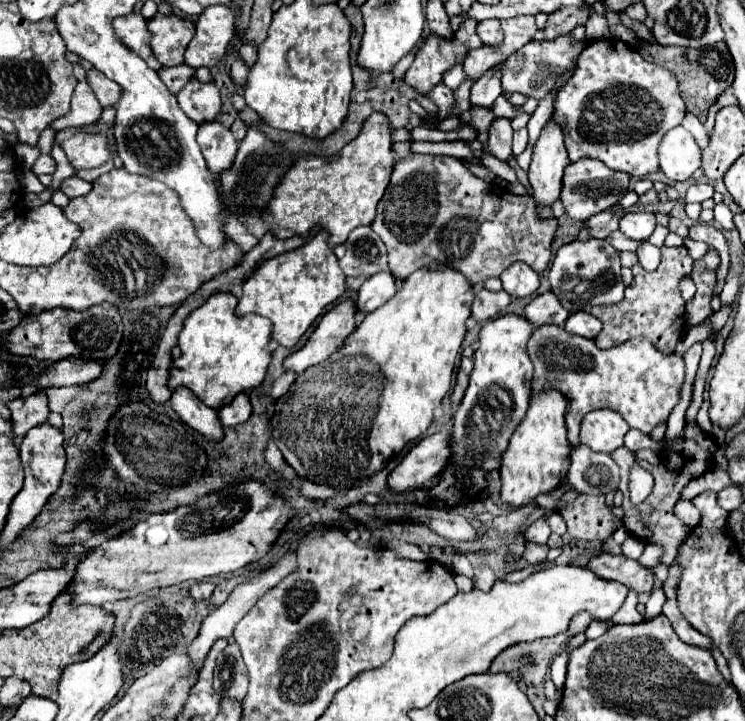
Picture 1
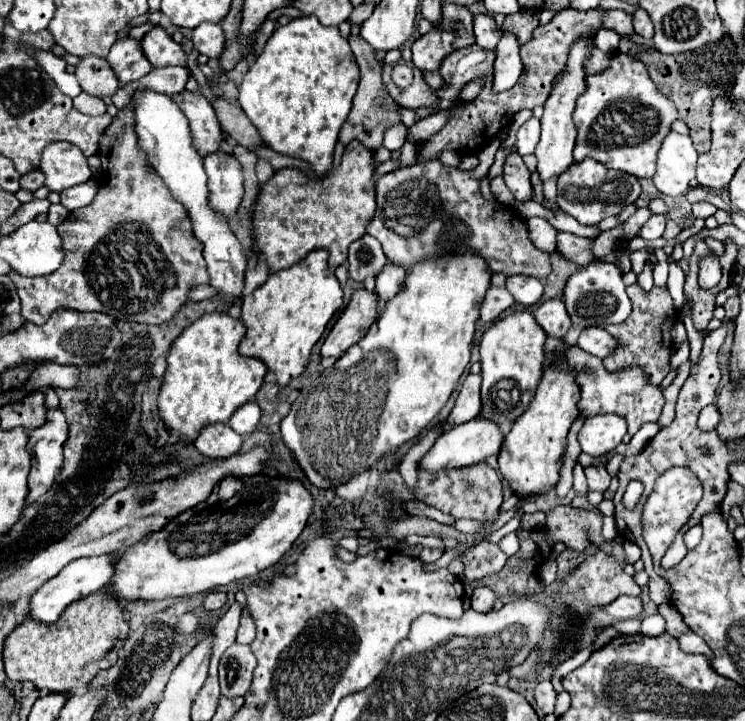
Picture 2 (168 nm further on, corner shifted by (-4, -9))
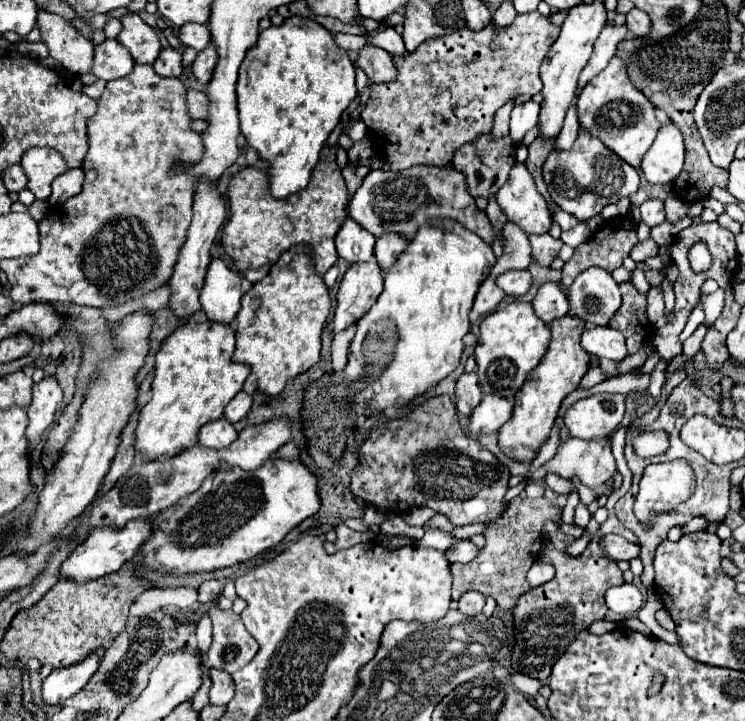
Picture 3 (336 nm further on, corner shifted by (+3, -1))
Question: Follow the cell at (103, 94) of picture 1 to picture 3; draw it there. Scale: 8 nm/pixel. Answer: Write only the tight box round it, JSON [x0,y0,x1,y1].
[38,11,94,75]

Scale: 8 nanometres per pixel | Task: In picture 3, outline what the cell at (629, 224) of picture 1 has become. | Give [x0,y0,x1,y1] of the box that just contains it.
[640,199,666,227]

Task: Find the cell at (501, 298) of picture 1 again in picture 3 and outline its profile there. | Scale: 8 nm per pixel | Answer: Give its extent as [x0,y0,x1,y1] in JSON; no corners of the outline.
[474,273,504,315]

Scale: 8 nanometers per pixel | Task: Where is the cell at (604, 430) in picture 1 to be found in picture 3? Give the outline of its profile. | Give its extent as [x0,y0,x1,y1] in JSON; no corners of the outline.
[566,393,624,439]

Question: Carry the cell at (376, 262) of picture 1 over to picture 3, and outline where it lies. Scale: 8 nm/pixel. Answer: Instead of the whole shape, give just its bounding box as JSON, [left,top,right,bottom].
[336,219,376,263]

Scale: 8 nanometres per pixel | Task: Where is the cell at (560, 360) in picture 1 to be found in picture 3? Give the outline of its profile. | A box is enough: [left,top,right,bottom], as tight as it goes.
[574,503,590,529]

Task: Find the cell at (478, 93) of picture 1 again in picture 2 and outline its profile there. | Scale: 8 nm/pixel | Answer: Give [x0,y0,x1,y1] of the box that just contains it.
[493,33,523,91]

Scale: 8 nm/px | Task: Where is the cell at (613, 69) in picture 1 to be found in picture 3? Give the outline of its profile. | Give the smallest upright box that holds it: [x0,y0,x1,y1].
[576,57,660,167]

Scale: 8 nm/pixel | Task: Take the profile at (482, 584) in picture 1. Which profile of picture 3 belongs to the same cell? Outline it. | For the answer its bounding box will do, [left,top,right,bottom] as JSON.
[458,591,484,617]

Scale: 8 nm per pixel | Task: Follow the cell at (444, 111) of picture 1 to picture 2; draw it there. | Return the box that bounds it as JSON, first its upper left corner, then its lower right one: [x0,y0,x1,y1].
[383,63,437,109]

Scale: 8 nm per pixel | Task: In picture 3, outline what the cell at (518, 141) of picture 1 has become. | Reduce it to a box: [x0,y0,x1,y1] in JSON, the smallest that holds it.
[510,101,540,143]

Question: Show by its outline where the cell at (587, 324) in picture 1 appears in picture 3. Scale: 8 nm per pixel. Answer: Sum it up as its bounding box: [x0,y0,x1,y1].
[582,327,626,361]

